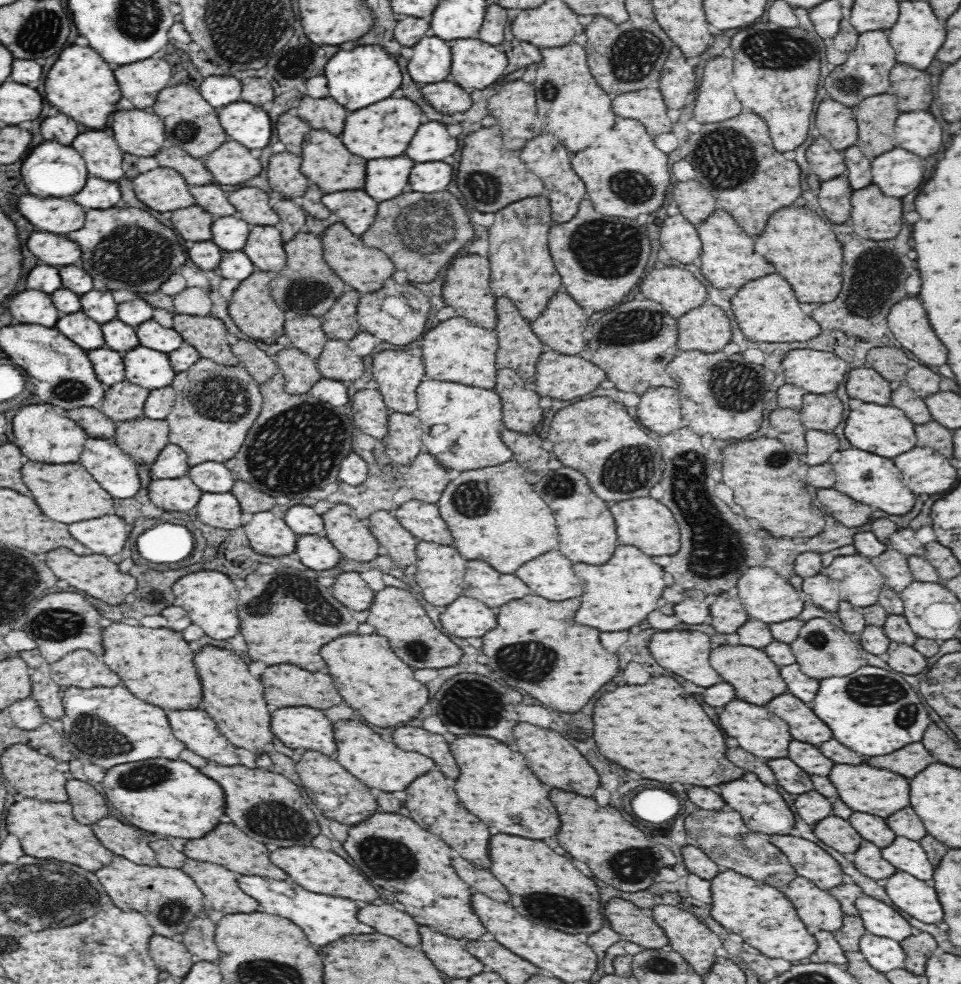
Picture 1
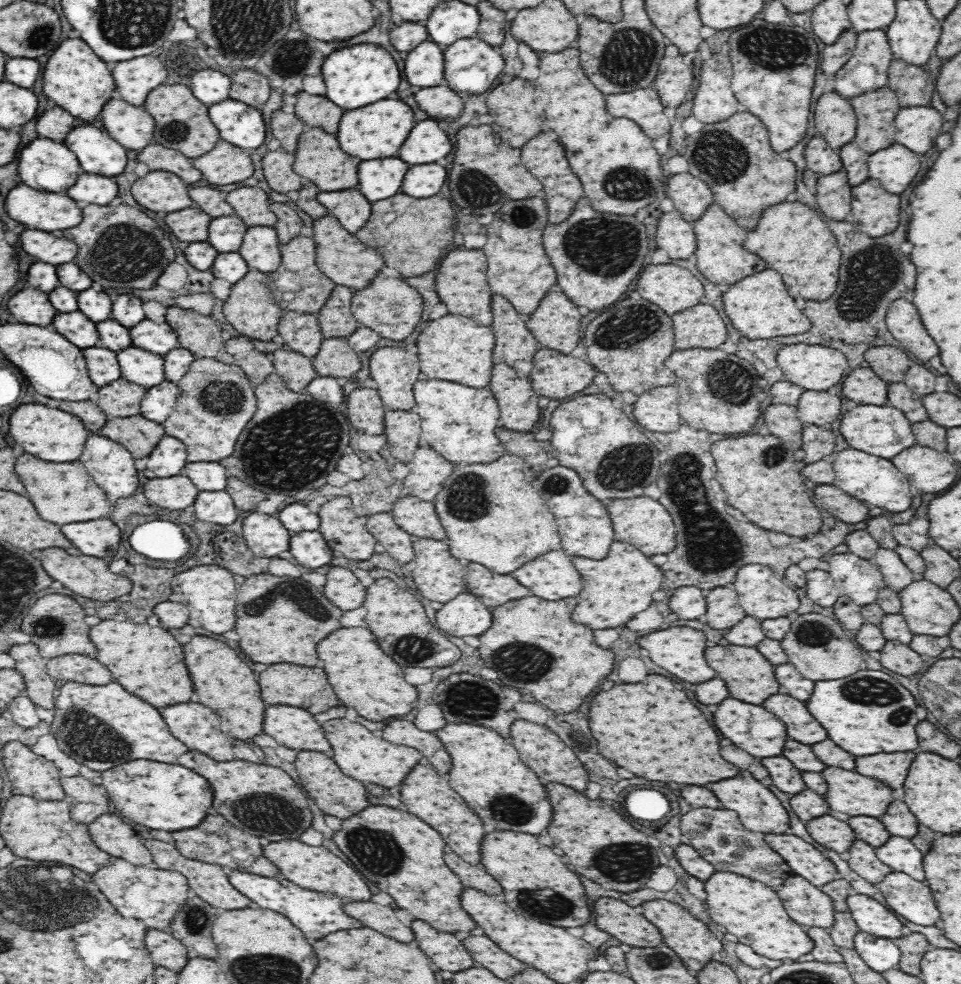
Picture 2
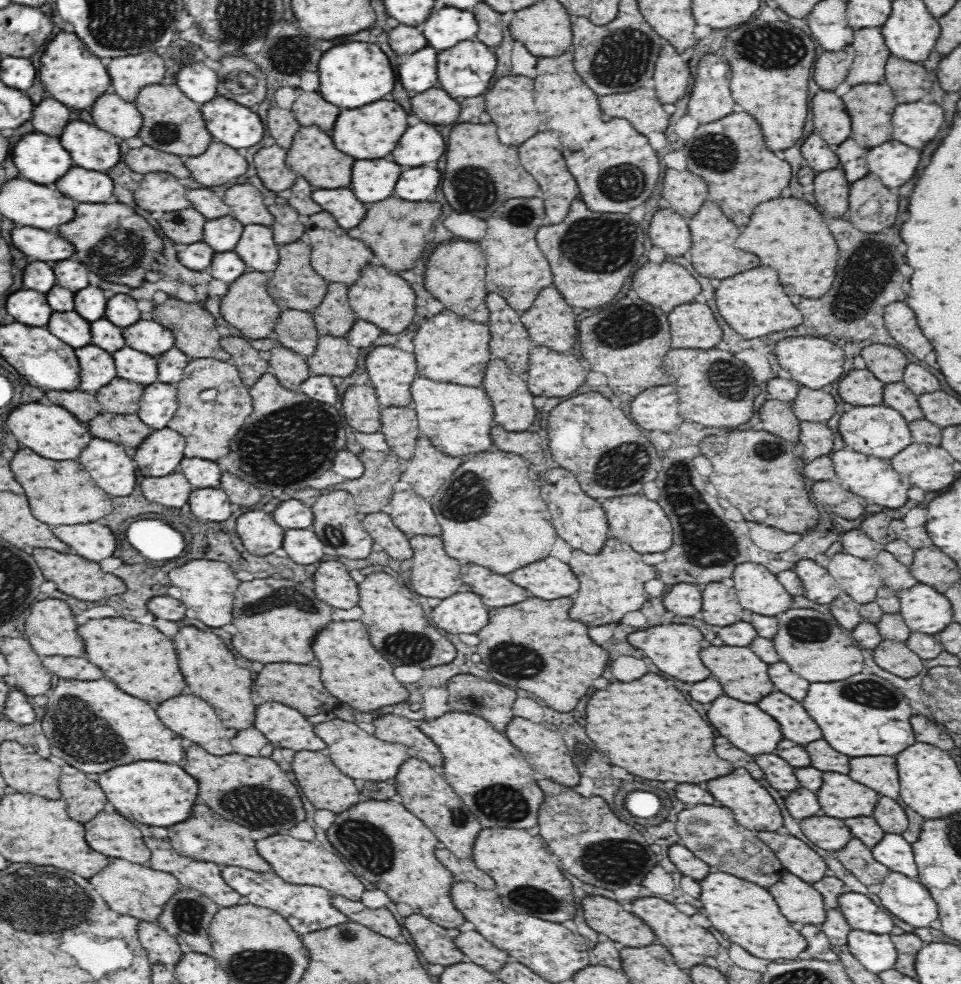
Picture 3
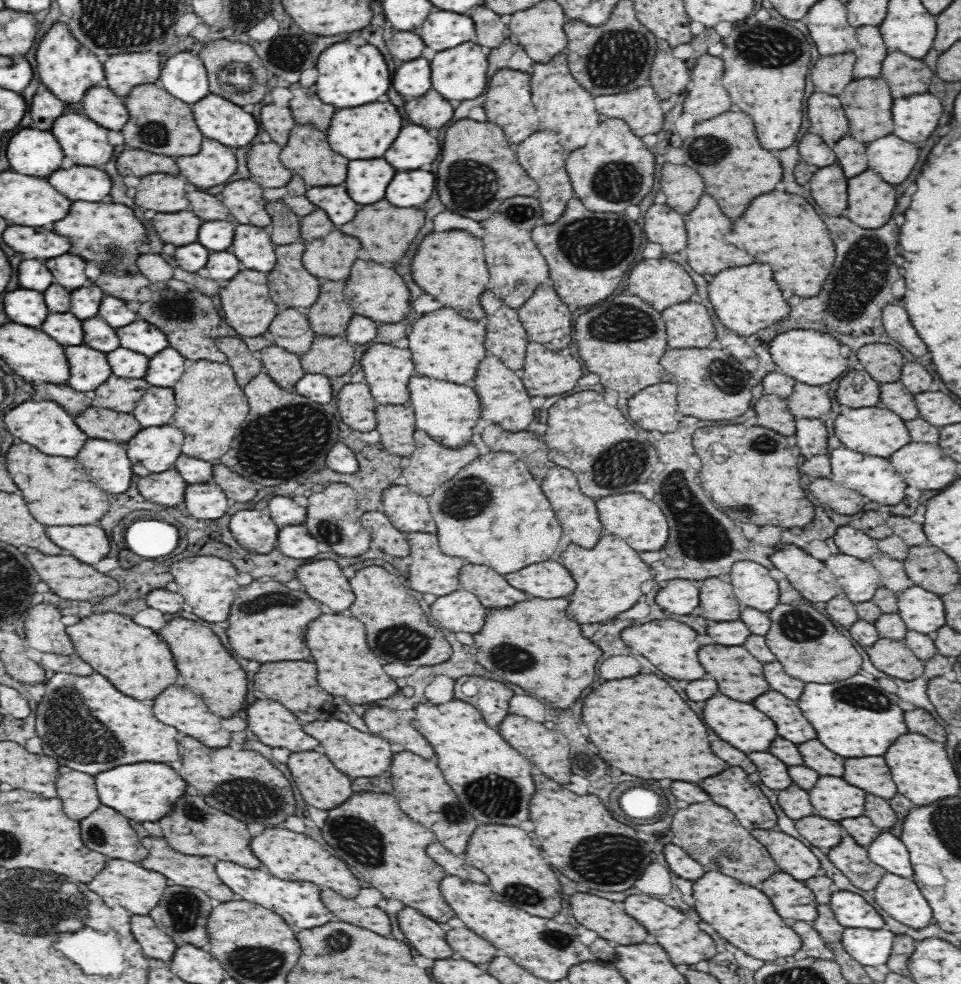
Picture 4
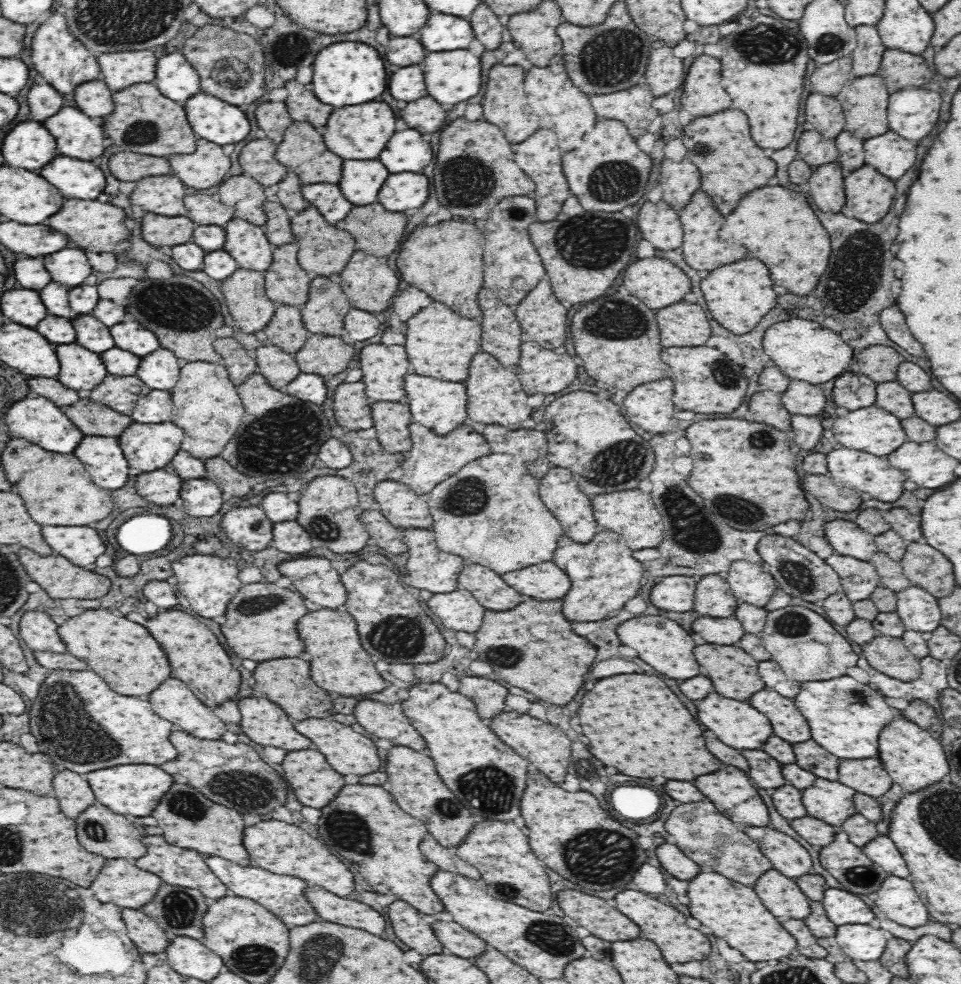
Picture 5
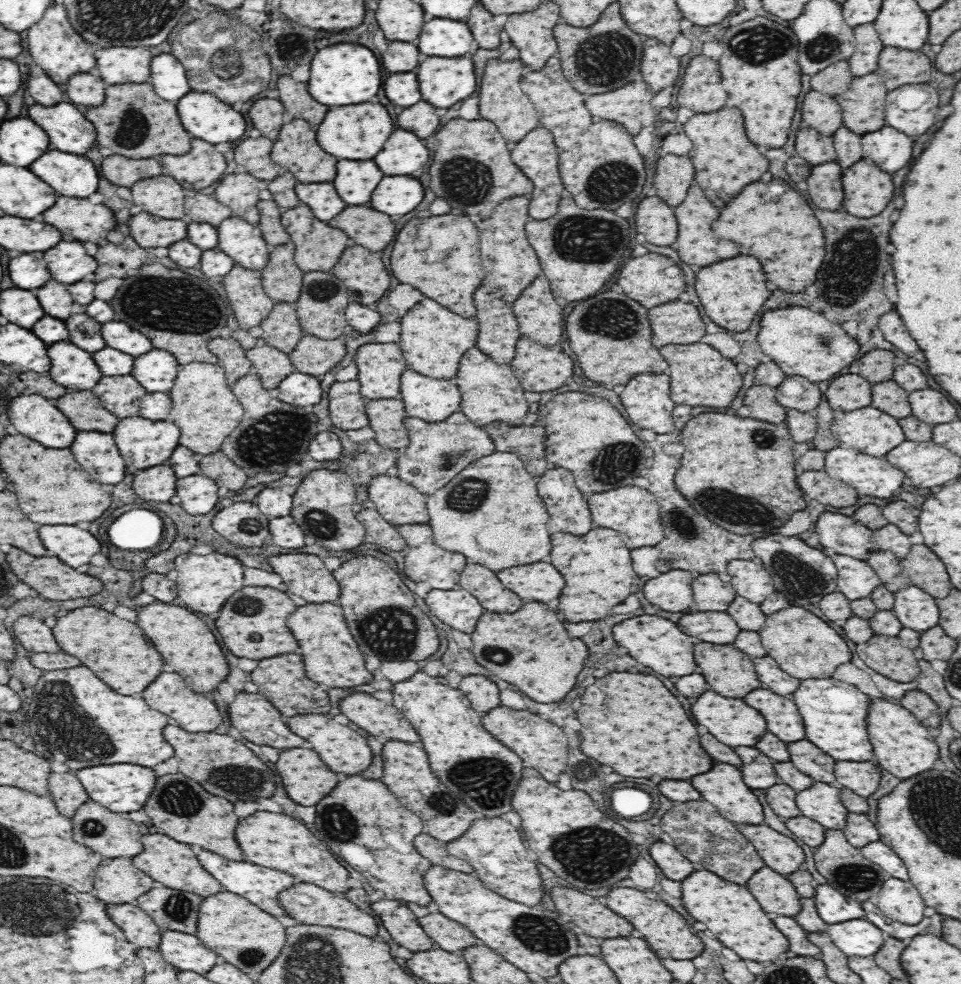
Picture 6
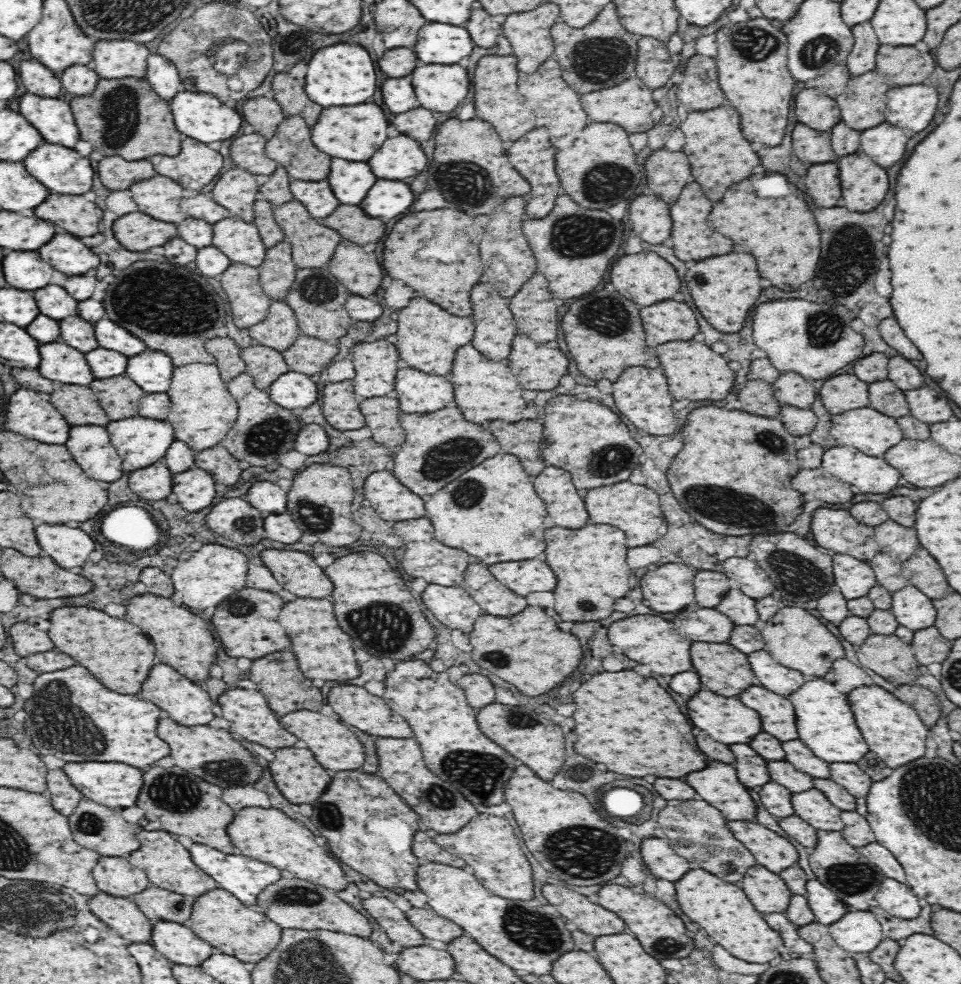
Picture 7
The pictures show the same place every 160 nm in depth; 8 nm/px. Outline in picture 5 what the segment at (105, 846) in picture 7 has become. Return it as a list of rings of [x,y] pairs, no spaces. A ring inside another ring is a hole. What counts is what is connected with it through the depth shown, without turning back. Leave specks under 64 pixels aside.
[[[92,804],[86,808],[86,812],[82,812],[82,816],[76,818],[78,824],[78,840],[80,844],[100,856],[106,856],[108,859],[129,859],[135,860],[142,858],[146,854],[146,846],[140,840],[140,832],[136,828],[136,822],[130,824],[126,816],[122,816],[112,812],[110,808],[102,804]]]

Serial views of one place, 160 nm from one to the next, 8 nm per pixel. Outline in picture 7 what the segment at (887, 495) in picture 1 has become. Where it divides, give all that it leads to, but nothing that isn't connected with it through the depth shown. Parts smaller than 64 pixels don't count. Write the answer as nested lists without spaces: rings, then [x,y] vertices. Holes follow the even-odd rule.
[[[840,444],[824,451],[821,467],[825,468],[826,472],[830,472],[832,476],[842,480],[842,482],[851,484],[856,492],[862,492],[862,494],[890,492],[900,480],[898,469],[890,466],[883,457],[868,456],[857,448]]]

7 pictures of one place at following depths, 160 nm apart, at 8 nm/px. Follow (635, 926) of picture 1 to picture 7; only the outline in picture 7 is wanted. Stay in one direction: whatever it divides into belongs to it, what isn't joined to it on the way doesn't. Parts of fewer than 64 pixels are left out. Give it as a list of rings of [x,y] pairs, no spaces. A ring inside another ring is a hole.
[[[560,883],[544,884],[541,891],[548,902],[559,910],[559,914],[576,924],[582,932],[597,937],[624,932],[626,928],[626,924],[614,912],[602,908],[598,903],[591,903],[584,895]]]

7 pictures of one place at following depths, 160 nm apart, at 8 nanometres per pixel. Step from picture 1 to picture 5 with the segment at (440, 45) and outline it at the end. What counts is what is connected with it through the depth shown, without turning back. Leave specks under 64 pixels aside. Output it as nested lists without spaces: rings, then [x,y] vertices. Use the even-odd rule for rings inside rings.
[[[408,66],[408,68],[400,68],[398,72],[394,72],[390,76],[388,82],[388,90],[396,100],[402,102],[410,102],[416,98],[422,98],[426,94],[426,86],[424,86],[424,74],[420,66]]]

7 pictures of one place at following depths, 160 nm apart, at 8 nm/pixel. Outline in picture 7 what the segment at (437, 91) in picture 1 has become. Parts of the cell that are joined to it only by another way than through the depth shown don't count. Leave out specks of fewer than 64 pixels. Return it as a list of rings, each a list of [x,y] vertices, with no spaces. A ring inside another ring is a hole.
[[[414,108],[410,112],[398,114],[394,118],[394,126],[398,128],[400,134],[406,134],[406,136],[422,142],[422,140],[428,140],[434,134],[436,120],[434,120],[432,112],[428,112],[424,108]]]

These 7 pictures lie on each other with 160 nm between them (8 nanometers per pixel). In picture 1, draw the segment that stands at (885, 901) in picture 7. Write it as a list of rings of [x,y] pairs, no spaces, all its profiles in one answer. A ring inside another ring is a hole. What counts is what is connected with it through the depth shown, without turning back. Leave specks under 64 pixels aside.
[[[904,871],[878,881],[884,887],[893,907],[924,924],[942,922],[942,906],[934,887]]]

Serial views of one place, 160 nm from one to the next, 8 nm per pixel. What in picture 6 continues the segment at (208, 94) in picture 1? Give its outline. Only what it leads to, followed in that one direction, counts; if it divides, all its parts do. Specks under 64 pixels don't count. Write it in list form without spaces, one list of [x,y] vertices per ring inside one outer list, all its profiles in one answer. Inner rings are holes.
[[[171,54],[154,56],[150,64],[151,74],[148,82],[160,98],[177,102],[191,91],[183,64]]]

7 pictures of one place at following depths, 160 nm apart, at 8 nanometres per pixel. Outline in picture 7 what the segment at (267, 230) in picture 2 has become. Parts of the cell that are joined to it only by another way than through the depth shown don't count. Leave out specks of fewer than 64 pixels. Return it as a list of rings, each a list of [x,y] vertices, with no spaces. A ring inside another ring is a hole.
[[[231,215],[212,224],[212,246],[219,248],[232,263],[258,267],[265,258],[267,247],[254,223]]]

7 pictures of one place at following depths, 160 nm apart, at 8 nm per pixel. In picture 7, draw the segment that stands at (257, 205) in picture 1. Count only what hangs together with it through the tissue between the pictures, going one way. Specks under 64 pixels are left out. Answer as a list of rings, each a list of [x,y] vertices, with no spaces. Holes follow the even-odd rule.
[[[233,168],[226,171],[210,194],[214,192],[212,199],[229,210],[232,215],[252,223],[254,203],[260,194],[258,186],[249,171]]]

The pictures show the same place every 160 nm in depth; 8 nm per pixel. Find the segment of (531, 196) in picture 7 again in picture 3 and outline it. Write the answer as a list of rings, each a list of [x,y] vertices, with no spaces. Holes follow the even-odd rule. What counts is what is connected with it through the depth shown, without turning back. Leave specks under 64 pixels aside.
[[[538,132],[536,136],[532,136],[530,140],[526,140],[518,148],[522,166],[528,170],[528,173],[535,180],[540,182],[540,188],[544,192],[541,198],[544,203],[545,213],[552,224],[562,222],[566,218],[573,200],[580,198],[578,196],[578,184],[576,184],[576,180],[572,178],[572,174],[566,168],[566,162],[564,162],[564,156],[562,156],[560,146],[562,144],[560,144],[558,134],[554,134],[554,132]]]

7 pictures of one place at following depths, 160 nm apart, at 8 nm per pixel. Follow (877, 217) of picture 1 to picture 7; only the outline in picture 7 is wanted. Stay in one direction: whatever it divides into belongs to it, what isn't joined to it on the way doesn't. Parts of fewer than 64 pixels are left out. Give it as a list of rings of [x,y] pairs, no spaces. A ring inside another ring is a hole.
[[[866,154],[842,156],[838,162],[842,180],[842,200],[852,212],[874,210],[888,194],[886,170],[876,166]]]

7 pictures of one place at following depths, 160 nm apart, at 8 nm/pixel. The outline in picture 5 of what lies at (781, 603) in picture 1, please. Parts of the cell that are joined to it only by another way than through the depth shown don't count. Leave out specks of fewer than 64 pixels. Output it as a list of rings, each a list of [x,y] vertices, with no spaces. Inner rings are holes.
[[[737,560],[730,565],[726,582],[738,602],[760,607],[766,606],[776,589],[779,589],[765,565],[747,560]]]

